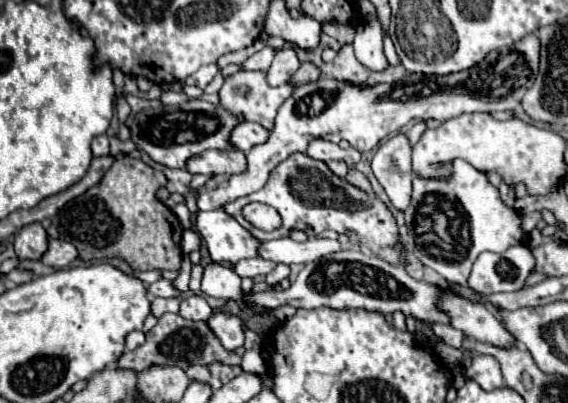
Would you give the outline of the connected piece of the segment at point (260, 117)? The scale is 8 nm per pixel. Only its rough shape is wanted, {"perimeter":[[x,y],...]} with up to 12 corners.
{"perimeter":[[238,71],[220,105],[246,121],[274,127],[292,95],[288,81],[268,87],[266,71]]}

